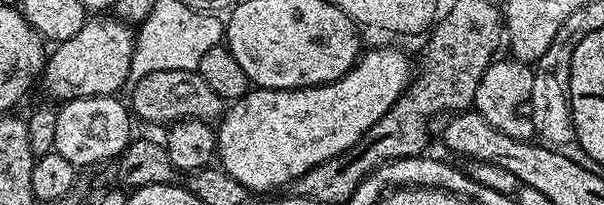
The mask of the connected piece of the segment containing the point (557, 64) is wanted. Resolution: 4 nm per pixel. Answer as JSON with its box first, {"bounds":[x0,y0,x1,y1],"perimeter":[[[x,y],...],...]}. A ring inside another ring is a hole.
{"bounds":[531,37,581,163],"perimeter":[[[559,37],[551,39],[551,47],[543,51],[541,58],[535,62],[533,69],[533,94],[531,95],[531,115],[533,120],[533,131],[536,140],[545,145],[551,151],[559,155],[567,155],[571,163],[577,163],[578,153],[573,149],[580,149],[581,144],[575,131],[573,112],[571,111],[571,83],[569,82],[569,68],[575,51],[569,54],[569,43],[559,43]],[[559,47],[567,47],[567,53],[561,53]]]}

